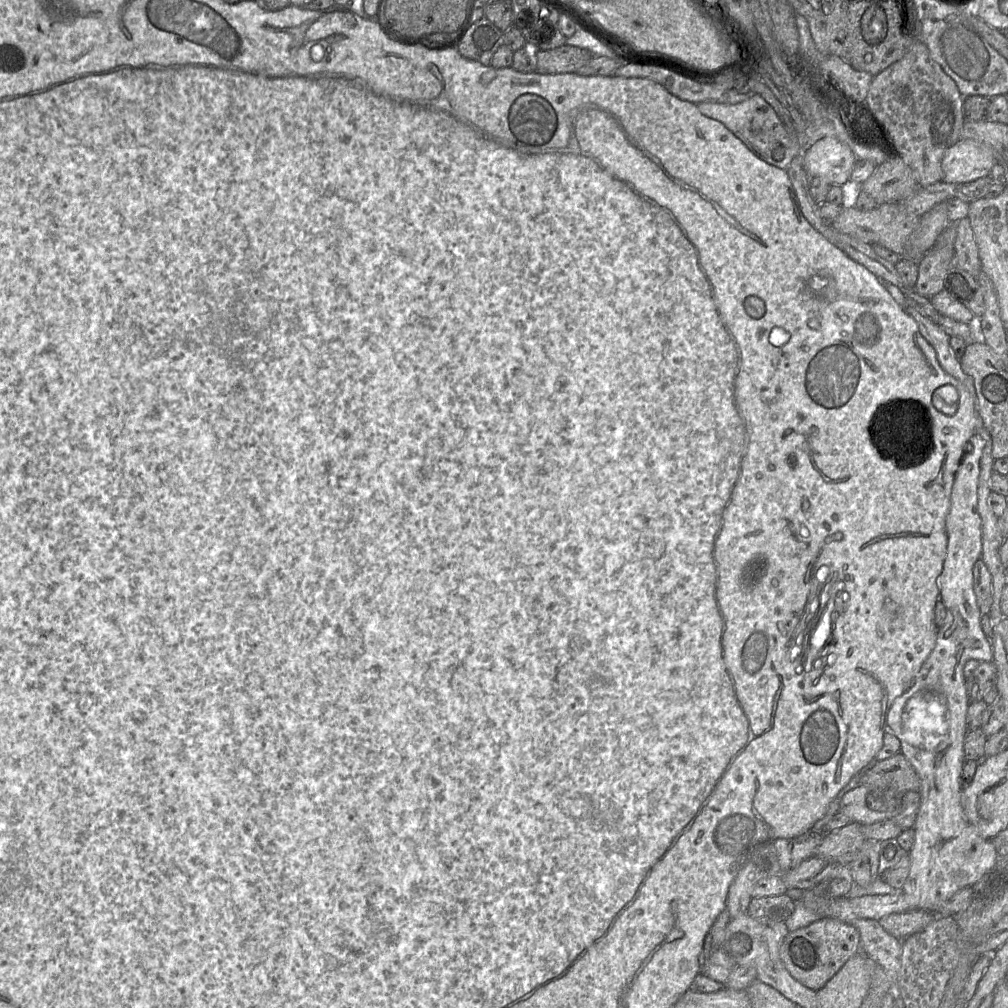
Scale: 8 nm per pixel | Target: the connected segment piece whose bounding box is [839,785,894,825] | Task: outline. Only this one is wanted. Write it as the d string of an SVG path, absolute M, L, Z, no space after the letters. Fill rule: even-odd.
M860 785L859 787L846 793L841 800L840 810L847 817L850 818L851 822L860 823L861 825L869 825L883 820L891 820L894 817L894 811L875 811L872 810L866 803L866 796L870 791L883 790L883 789L872 789L868 786Z

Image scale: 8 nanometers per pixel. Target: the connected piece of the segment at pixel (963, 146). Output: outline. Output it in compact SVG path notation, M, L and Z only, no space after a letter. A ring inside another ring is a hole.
M960 139L942 158L943 181L961 184L986 177L997 162L997 154L988 145Z

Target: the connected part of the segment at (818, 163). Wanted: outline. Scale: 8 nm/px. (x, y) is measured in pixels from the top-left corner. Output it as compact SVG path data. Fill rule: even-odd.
M824 137L814 143L804 154L803 167L809 177L820 177L829 185L850 187L850 176L857 159L851 149L834 137Z

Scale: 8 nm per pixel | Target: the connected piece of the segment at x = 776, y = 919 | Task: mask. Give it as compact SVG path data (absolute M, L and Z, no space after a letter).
M786 894L752 898L747 914L763 925L786 922L794 912L795 903Z

